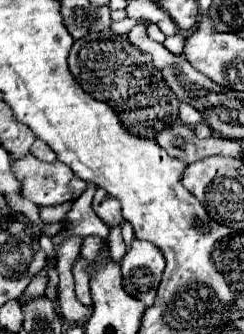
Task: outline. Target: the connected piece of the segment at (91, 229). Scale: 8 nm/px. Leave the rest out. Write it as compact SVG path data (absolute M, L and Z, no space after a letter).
M91 185L69 209L69 213L63 217L63 229L59 235L53 237L53 249L55 249L55 257L57 259L57 249L59 243L63 239L69 237L89 237L89 235L99 235L103 239L107 239L109 235L109 227L95 215L95 211L91 209L91 199L93 199L95 187Z

